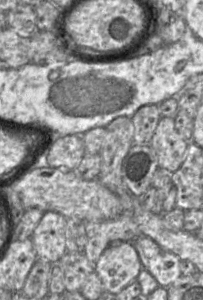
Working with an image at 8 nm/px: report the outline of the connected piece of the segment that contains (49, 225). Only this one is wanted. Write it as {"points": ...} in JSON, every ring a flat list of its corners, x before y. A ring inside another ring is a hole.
{"points":[[45,211,35,228,31,240,37,258,43,258,52,264,58,263,66,253,67,218,55,211]]}

